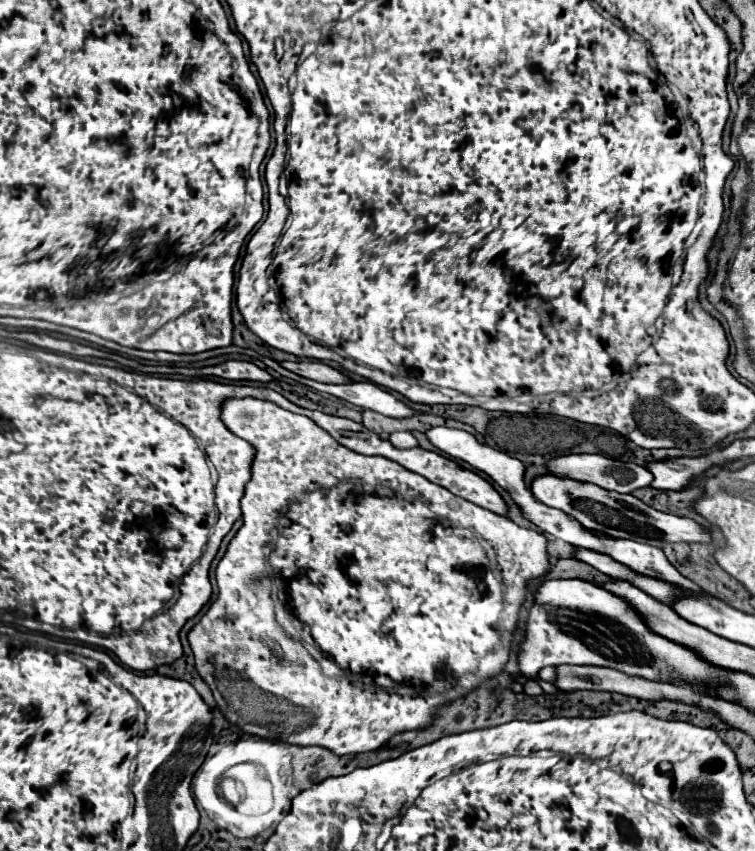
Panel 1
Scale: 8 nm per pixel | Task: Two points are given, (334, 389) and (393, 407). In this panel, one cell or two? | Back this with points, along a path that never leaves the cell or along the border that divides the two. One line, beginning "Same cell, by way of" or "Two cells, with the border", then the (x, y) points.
Same cell, by way of (365, 395)

